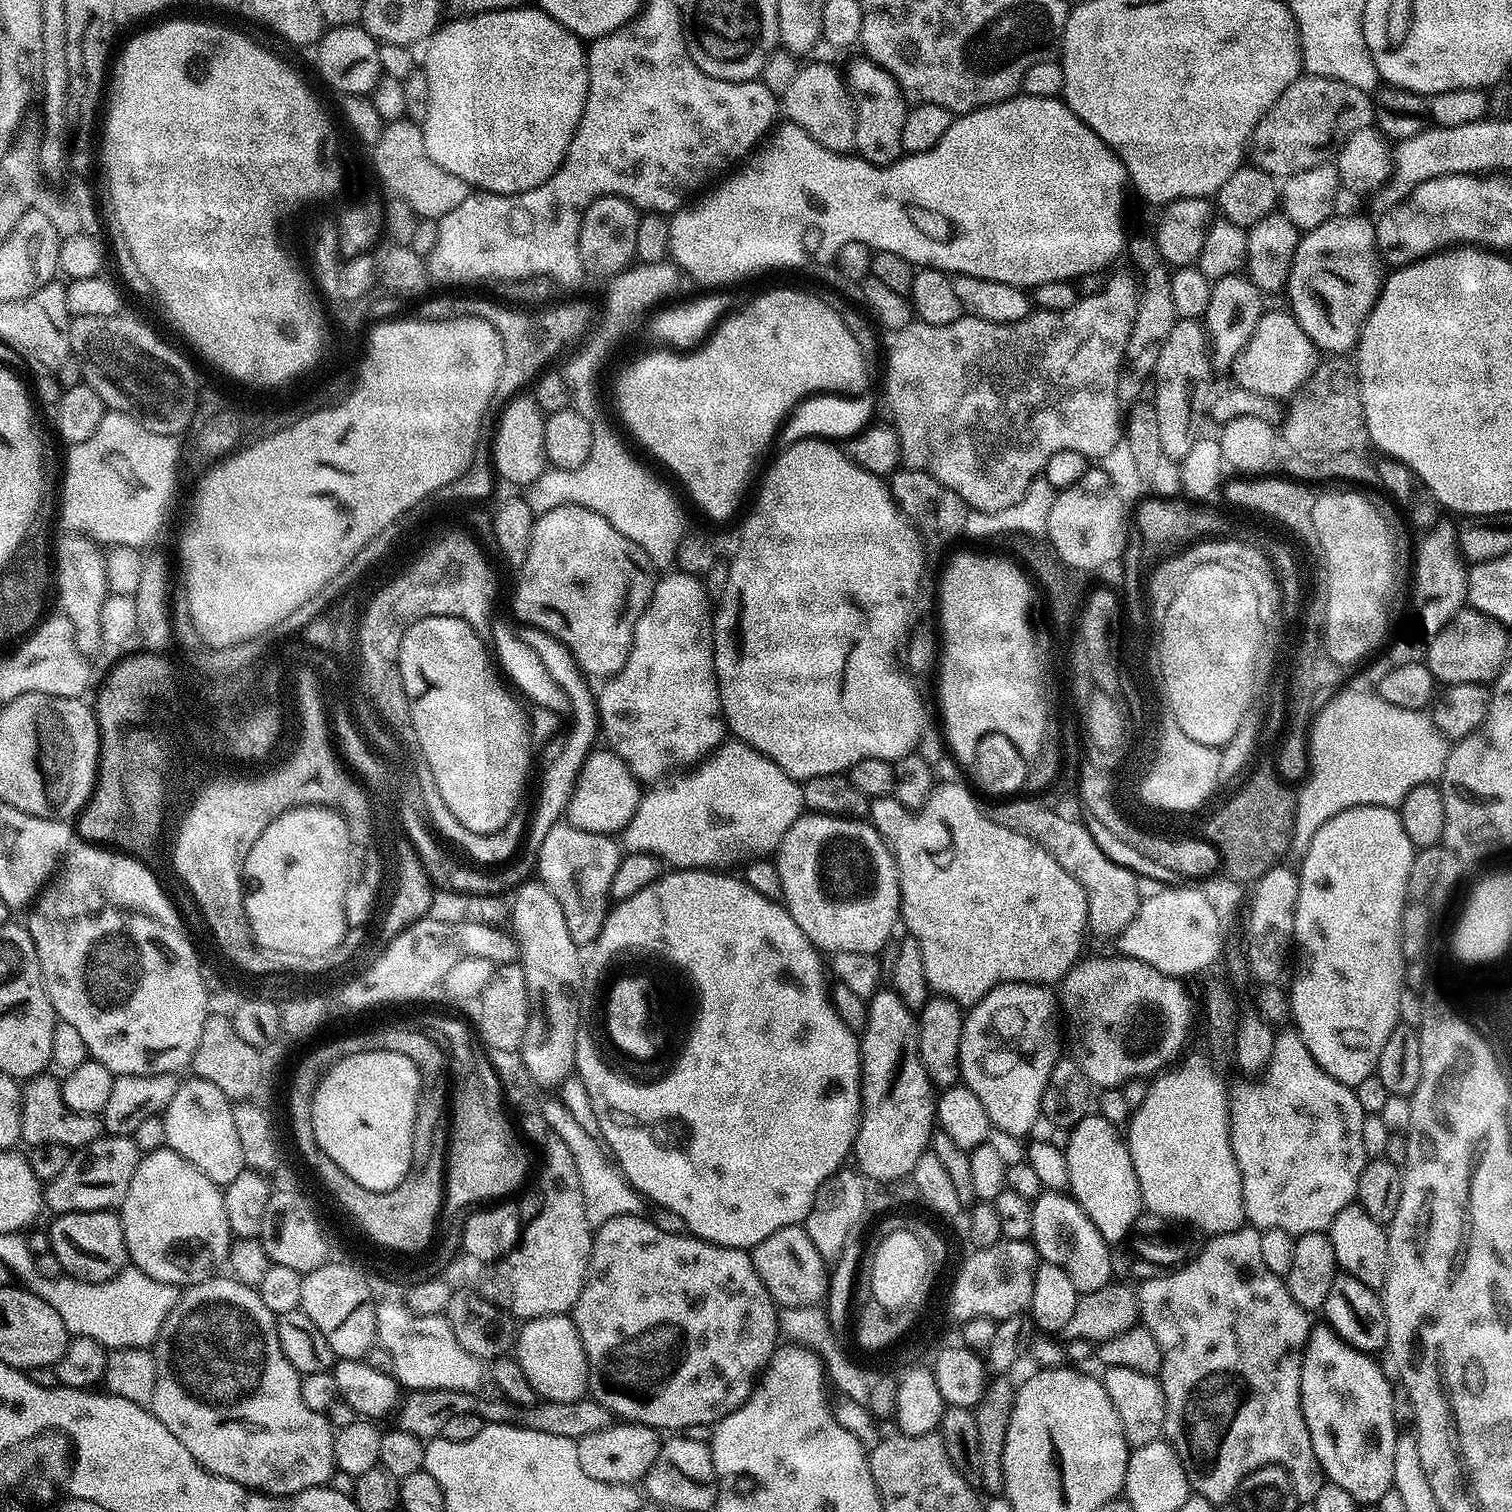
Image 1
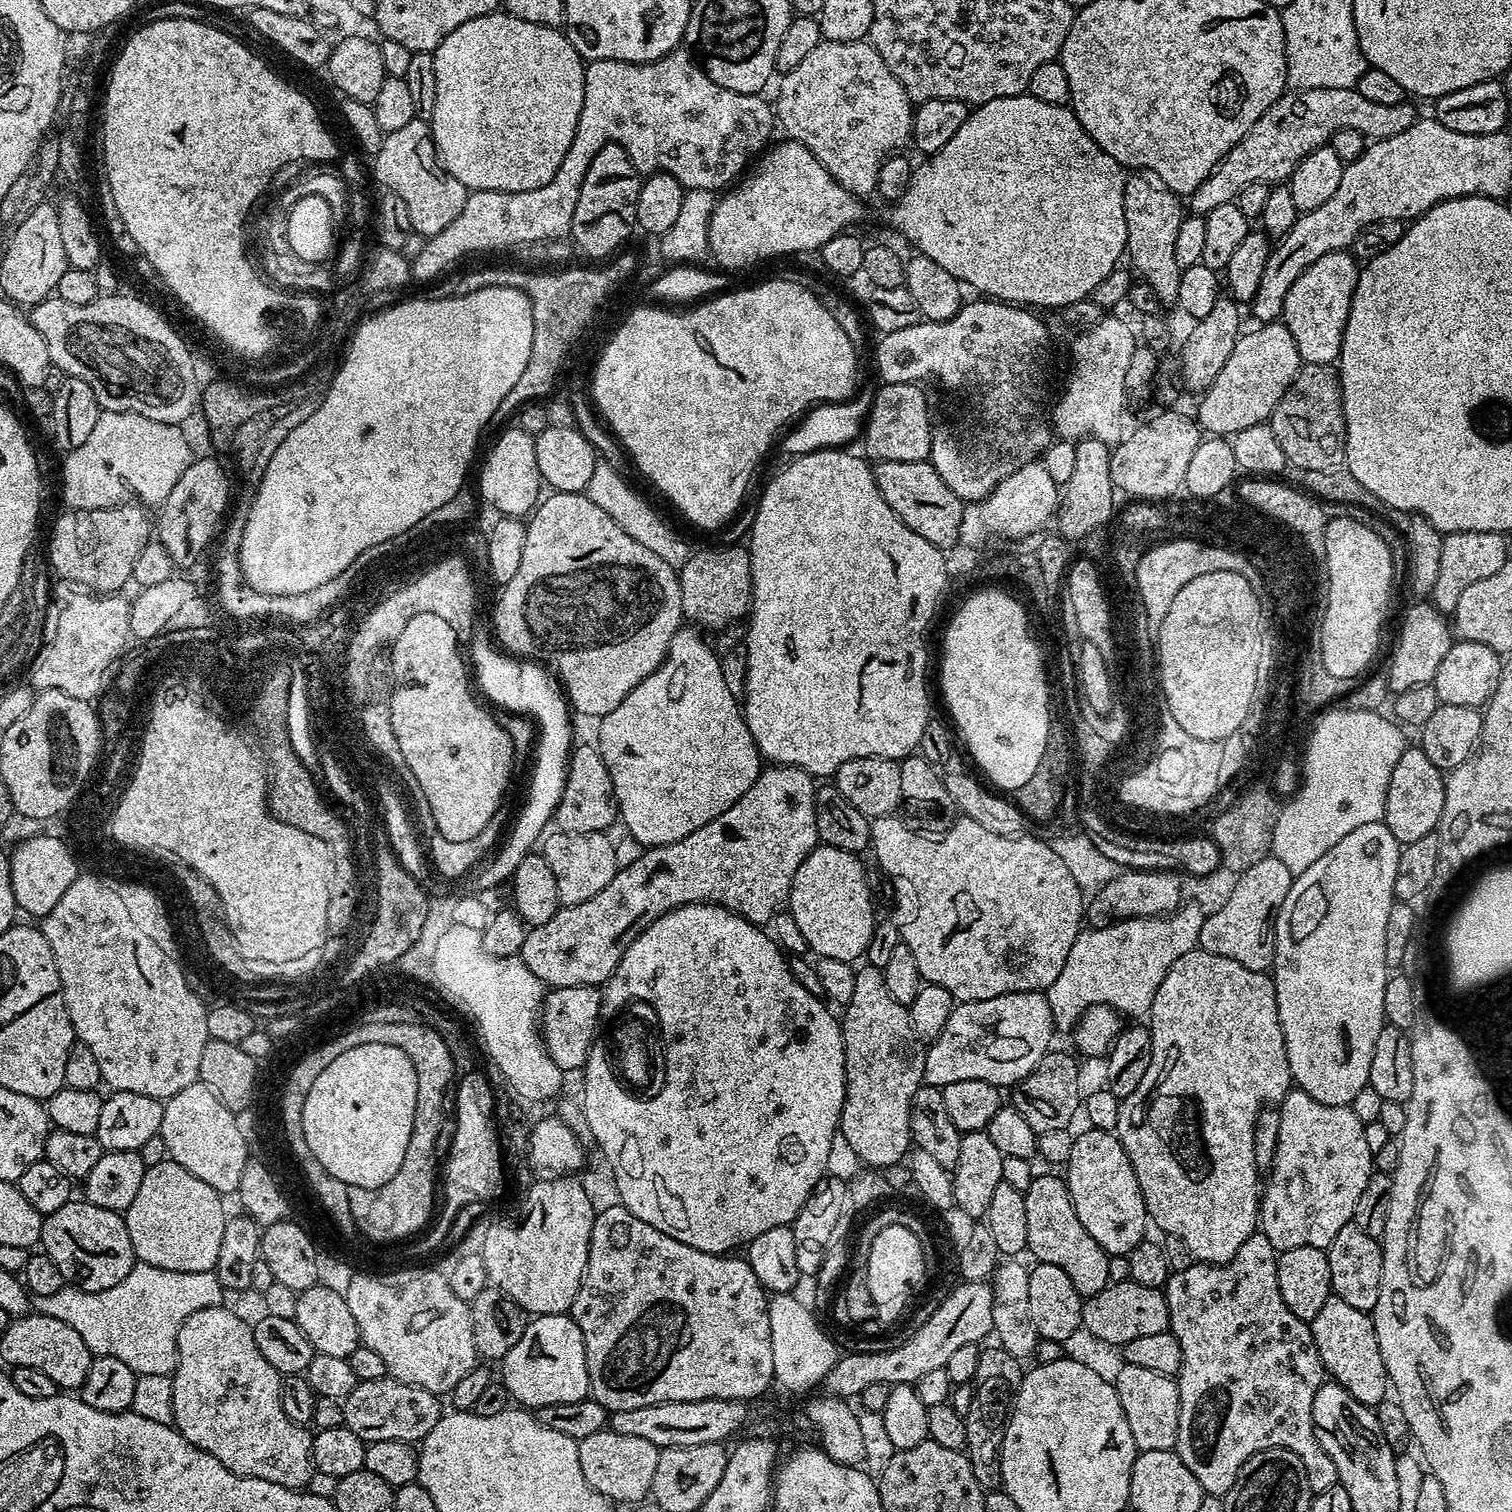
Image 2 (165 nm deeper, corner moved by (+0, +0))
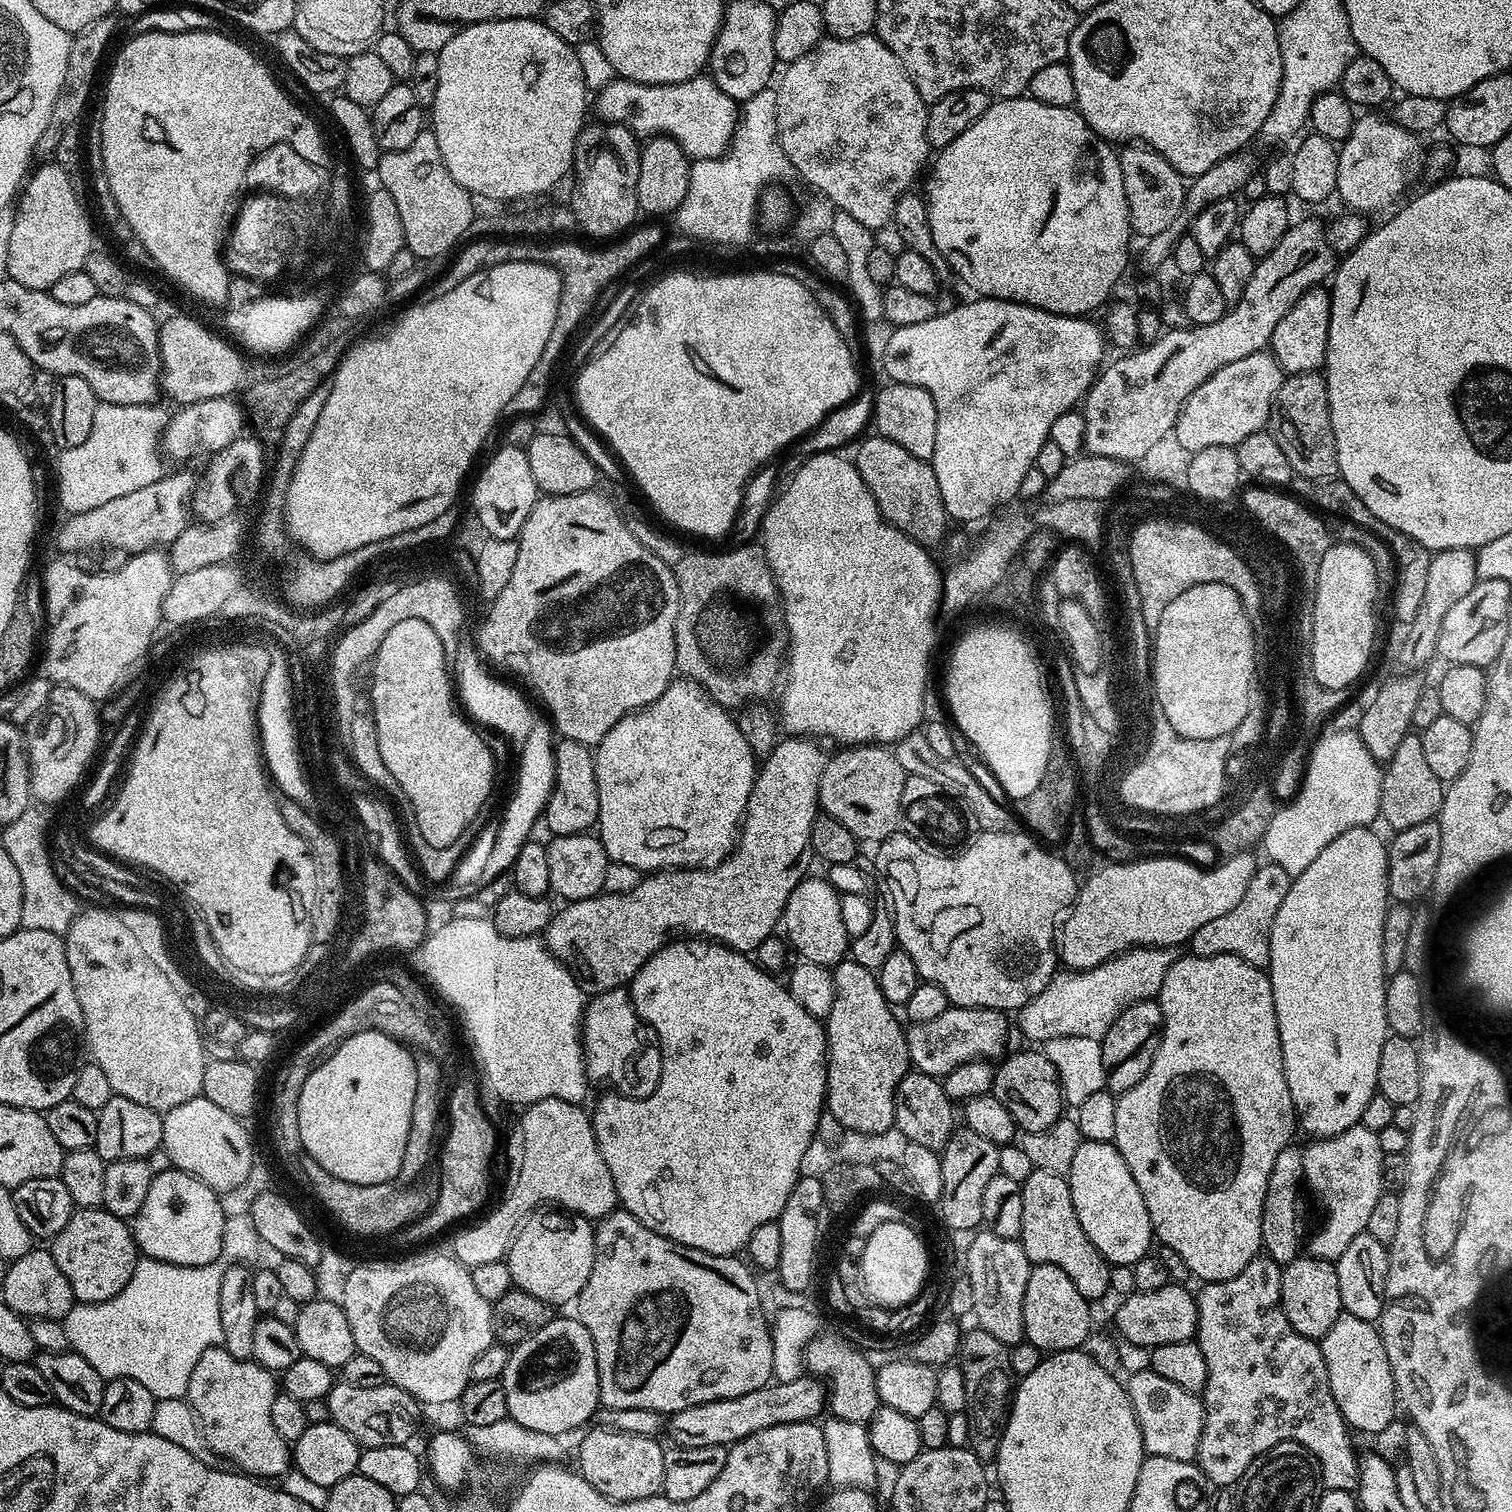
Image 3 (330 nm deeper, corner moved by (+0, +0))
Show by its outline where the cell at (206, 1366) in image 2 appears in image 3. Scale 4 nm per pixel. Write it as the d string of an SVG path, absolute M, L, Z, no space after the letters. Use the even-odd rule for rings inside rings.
M223 1346L208 1348L198 1358L198 1366L194 1366L194 1374L190 1374L187 1401L196 1412L200 1421L200 1430L204 1443L209 1449L213 1448L224 1460L229 1460L233 1469L253 1478L283 1477L293 1467L292 1448L289 1441L274 1430L274 1421L270 1418L274 1407L274 1398L278 1394L278 1380L271 1372L252 1360L234 1358Z

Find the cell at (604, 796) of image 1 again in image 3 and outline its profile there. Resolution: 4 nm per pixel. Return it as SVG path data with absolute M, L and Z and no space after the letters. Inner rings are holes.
M563 738L554 744L554 786L544 807L543 823L548 823L552 836L569 836L579 832L588 832L597 827L600 818L598 806L598 782L596 781L596 758L593 749L582 742Z

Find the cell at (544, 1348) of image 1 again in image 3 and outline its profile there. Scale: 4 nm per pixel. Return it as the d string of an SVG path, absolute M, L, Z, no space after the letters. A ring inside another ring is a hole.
M553 1318L548 1324L526 1341L515 1345L509 1351L506 1370L502 1377L506 1390L506 1406L511 1420L534 1430L538 1434L563 1437L563 1432L572 1432L575 1428L583 1429L588 1419L597 1415L601 1407L598 1366L594 1354L594 1342L580 1321L575 1318L559 1320Z

